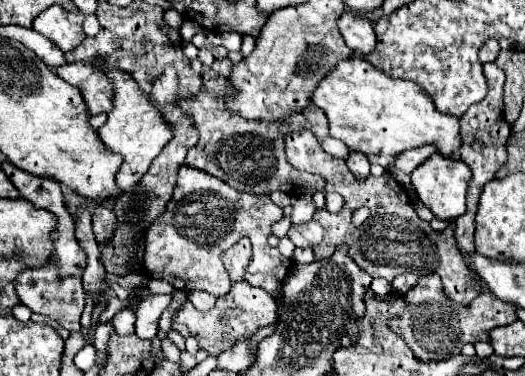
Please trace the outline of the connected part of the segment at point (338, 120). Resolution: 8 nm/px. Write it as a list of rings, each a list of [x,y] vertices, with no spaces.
[[[354,53],[346,59],[340,59],[332,71],[328,71],[318,87],[310,93],[310,103],[320,107],[330,123],[330,135],[334,139],[340,139],[348,145],[352,151],[362,151],[370,163],[380,163],[384,169],[394,167],[394,159],[398,153],[422,147],[422,145],[434,145],[442,155],[452,155],[460,147],[460,135],[458,135],[458,119],[448,113],[440,113],[430,95],[420,89],[416,83],[406,79],[394,79],[388,73],[372,67],[362,55]]]

